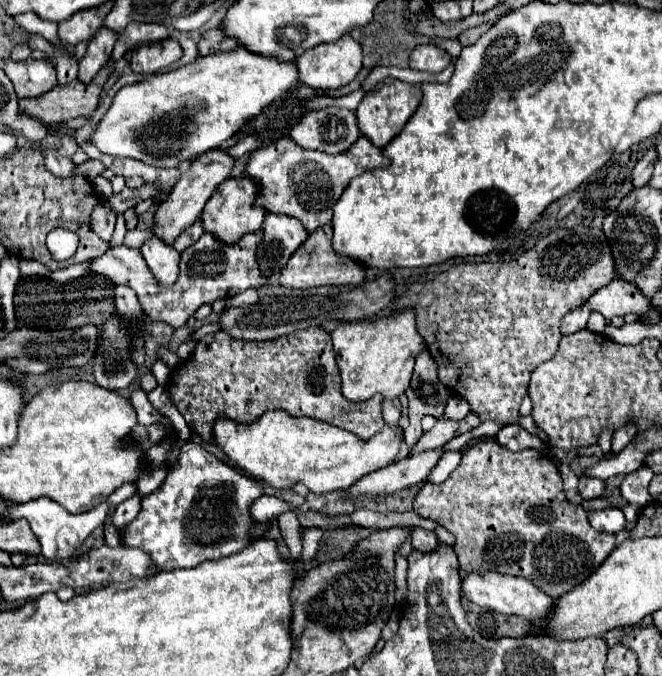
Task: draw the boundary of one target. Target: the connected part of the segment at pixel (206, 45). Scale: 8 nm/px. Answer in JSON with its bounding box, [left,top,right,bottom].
[199,28,239,56]

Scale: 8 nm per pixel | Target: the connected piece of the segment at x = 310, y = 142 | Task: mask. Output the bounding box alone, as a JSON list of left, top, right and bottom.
[291,108,359,154]

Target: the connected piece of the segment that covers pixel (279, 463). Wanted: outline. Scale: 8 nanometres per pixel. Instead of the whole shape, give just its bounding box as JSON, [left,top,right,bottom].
[211,410,401,494]

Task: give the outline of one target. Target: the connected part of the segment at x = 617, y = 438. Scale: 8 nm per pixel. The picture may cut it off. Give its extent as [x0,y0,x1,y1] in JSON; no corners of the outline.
[611,426,635,454]

